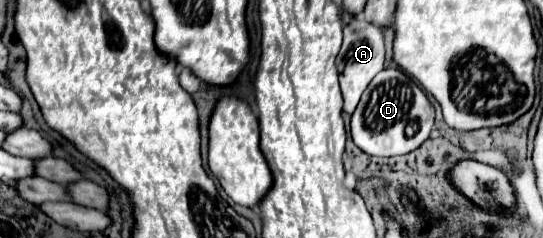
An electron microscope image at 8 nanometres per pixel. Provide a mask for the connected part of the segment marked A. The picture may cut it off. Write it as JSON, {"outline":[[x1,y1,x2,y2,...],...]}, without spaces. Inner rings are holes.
{"outline":[[356,17,348,25,344,25,344,43,342,43,342,49,336,57,336,67,338,67,338,73,340,73,340,89,342,89,342,95,344,95,344,111,348,115,352,115,352,111,356,109,356,105,358,105,364,89,368,87,368,83,374,79,376,73,380,73,384,69,384,39,382,39,380,27,376,27,374,23,368,23,362,17]]}

